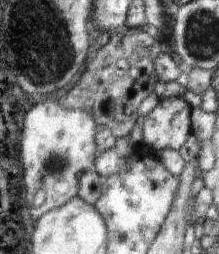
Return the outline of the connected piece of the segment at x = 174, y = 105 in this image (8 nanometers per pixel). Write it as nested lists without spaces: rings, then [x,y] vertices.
[[[183,98],[159,100],[157,106],[140,121],[143,141],[156,153],[167,147],[178,151],[193,132],[191,110]]]

